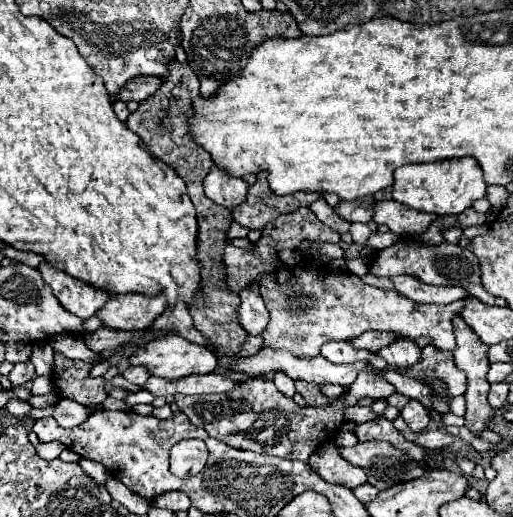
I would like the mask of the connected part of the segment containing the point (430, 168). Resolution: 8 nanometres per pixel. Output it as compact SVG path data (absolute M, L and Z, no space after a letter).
M473 157L461 159L447 159L439 163L413 163L403 165L395 171L393 183L393 199L425 213L437 215L457 215L463 213L473 201L485 197L485 181L481 165Z

